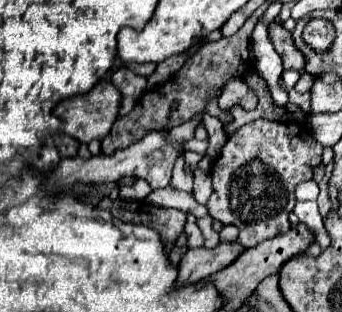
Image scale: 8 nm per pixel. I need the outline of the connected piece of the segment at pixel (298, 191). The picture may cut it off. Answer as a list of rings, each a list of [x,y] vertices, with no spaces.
[[[314,180],[301,182],[295,189],[295,198],[297,201],[315,200],[318,194],[319,186]]]

